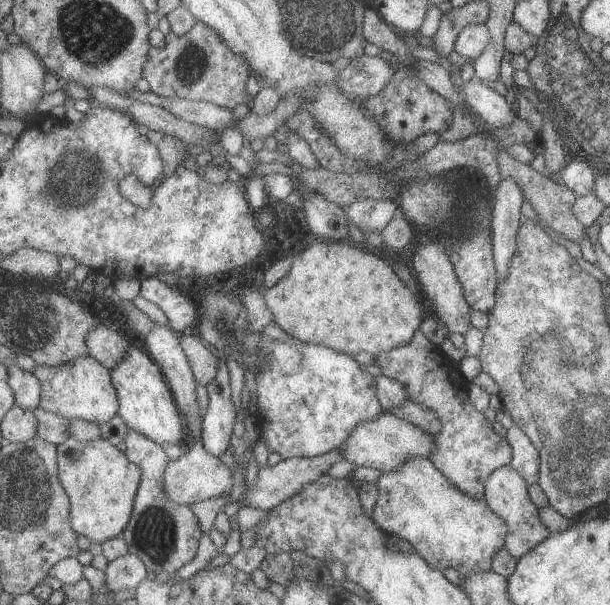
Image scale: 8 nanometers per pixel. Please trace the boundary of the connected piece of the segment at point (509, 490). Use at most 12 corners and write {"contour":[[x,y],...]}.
{"contour":[[496,469],[485,501],[507,524],[504,547],[519,559],[547,539],[528,483]]}

